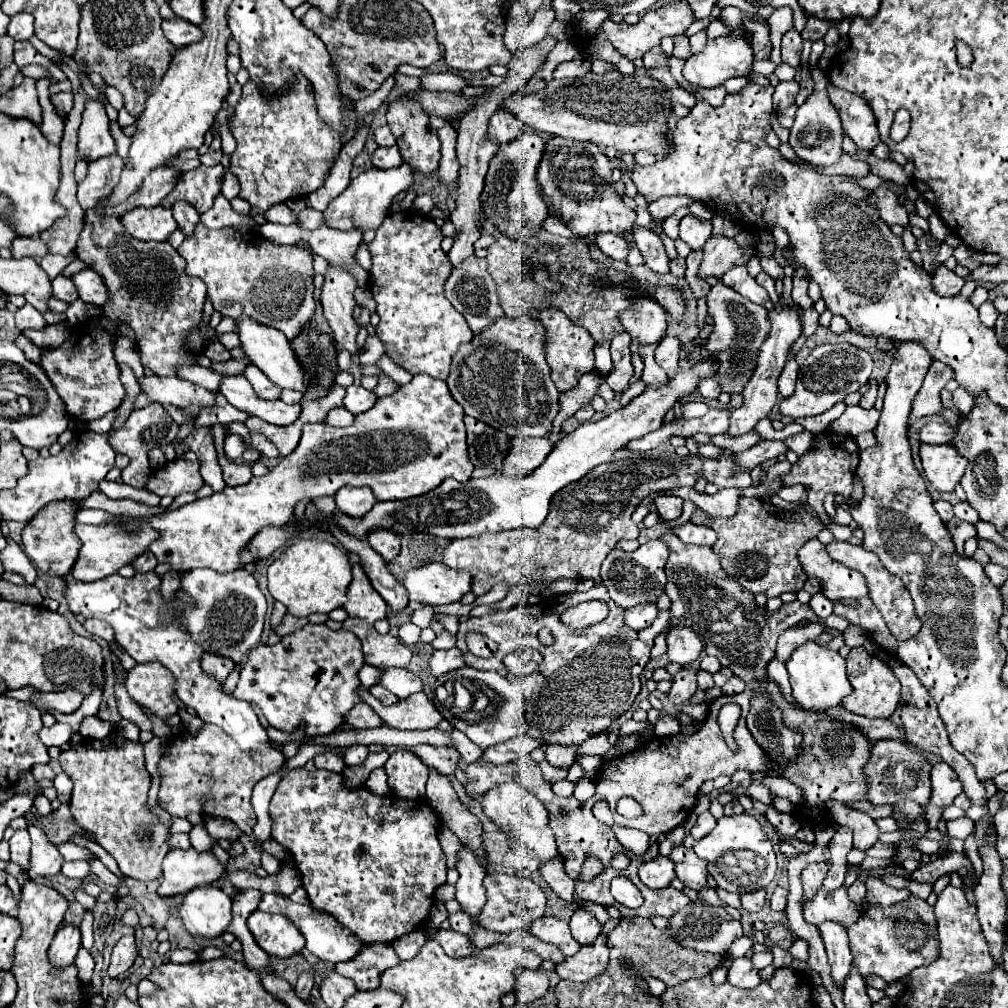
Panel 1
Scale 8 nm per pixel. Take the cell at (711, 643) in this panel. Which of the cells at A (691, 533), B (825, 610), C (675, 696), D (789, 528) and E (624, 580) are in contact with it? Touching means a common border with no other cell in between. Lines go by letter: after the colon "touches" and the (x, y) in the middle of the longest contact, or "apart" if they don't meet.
A: touches (690, 543)
B: touches (812, 610)
C: apart
D: touches (729, 574)
E: touches (665, 562)

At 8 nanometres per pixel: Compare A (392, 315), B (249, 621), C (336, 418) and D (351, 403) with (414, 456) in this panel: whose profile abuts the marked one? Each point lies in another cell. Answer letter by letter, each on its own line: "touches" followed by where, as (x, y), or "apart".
A: touches (430, 376)
B: touches (211, 569)
C: touches (340, 426)
D: touches (369, 408)

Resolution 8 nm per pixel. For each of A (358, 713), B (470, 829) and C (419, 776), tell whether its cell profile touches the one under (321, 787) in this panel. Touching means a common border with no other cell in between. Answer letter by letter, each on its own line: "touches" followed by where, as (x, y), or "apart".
A: apart
B: touches (433, 809)
C: touches (406, 798)

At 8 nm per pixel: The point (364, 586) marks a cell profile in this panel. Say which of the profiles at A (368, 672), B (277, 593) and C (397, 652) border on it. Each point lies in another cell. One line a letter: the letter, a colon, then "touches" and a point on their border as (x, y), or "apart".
A: apart
B: touches (349, 585)
C: touches (362, 617)

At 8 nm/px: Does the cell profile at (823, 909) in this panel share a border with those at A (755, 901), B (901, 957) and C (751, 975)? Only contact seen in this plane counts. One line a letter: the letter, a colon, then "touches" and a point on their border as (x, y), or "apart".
A: apart
B: touches (857, 918)
C: apart

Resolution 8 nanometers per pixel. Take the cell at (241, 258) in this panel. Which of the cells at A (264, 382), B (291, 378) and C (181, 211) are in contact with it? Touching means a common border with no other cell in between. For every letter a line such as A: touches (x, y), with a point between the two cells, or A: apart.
A: apart
B: touches (264, 325)
C: touches (193, 230)

